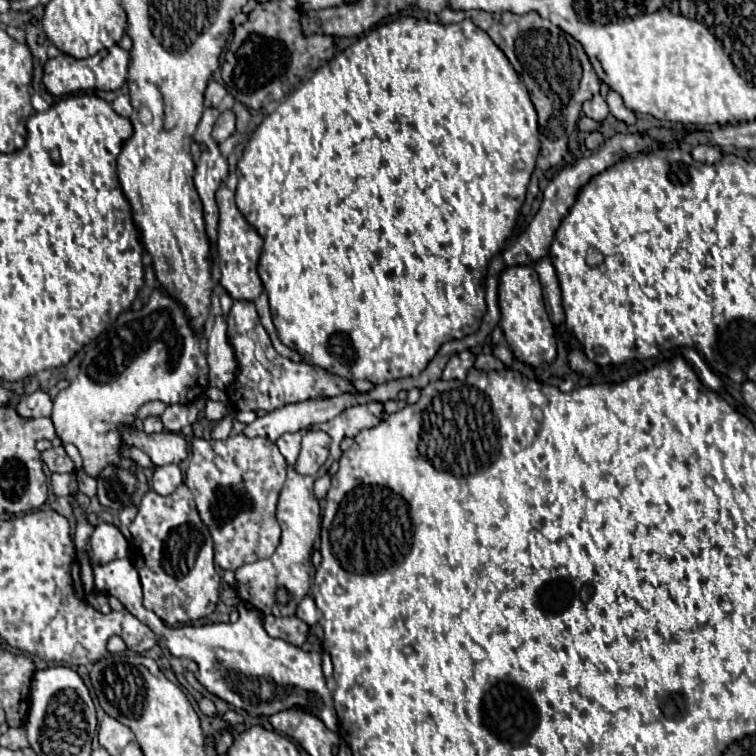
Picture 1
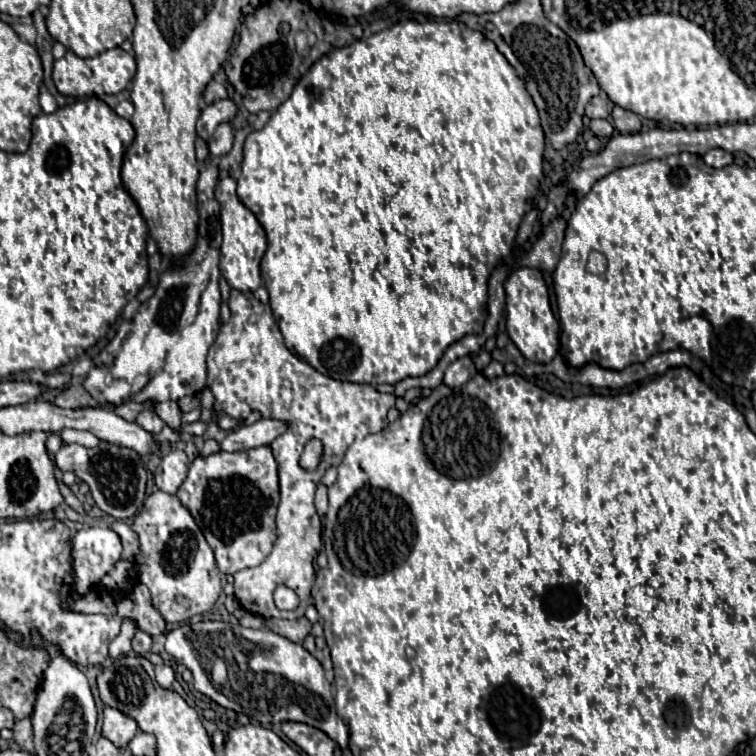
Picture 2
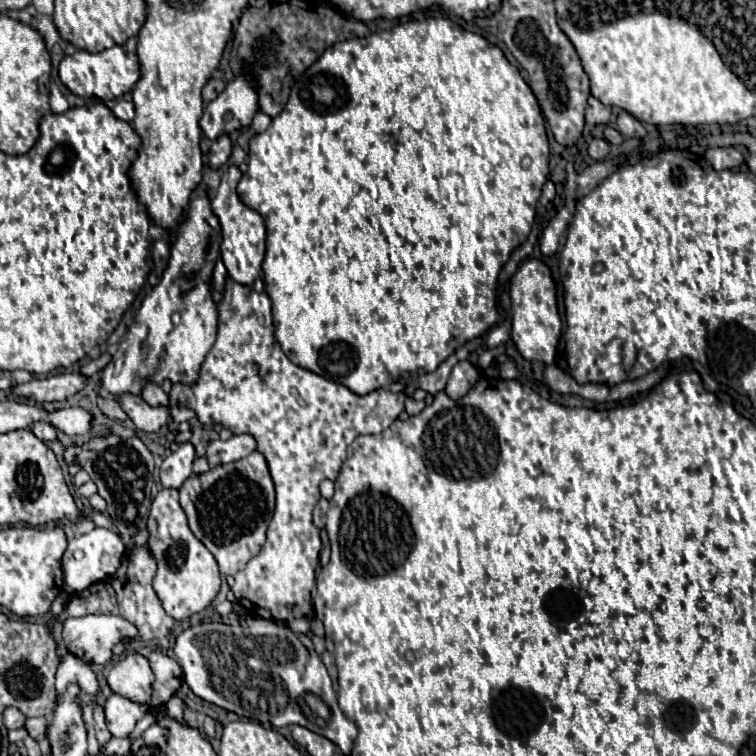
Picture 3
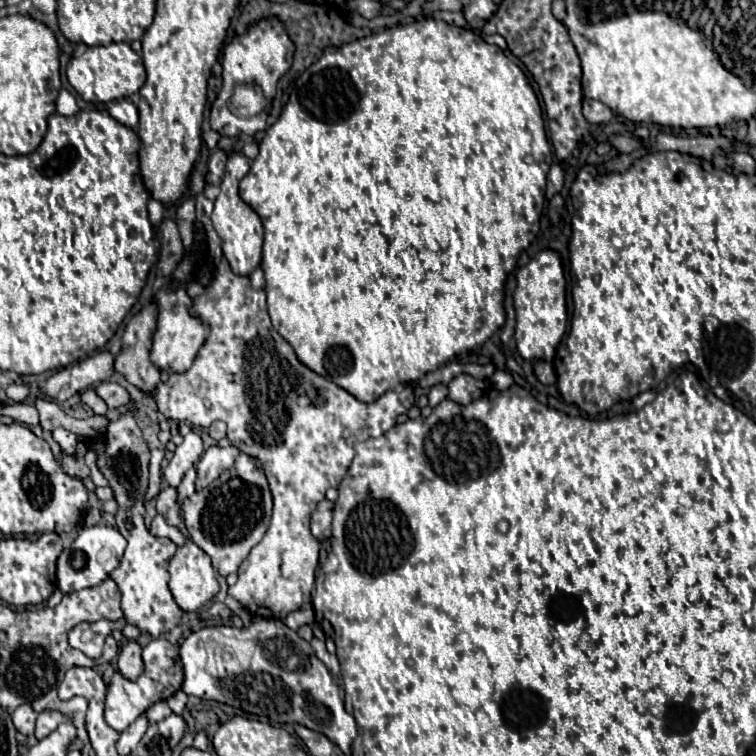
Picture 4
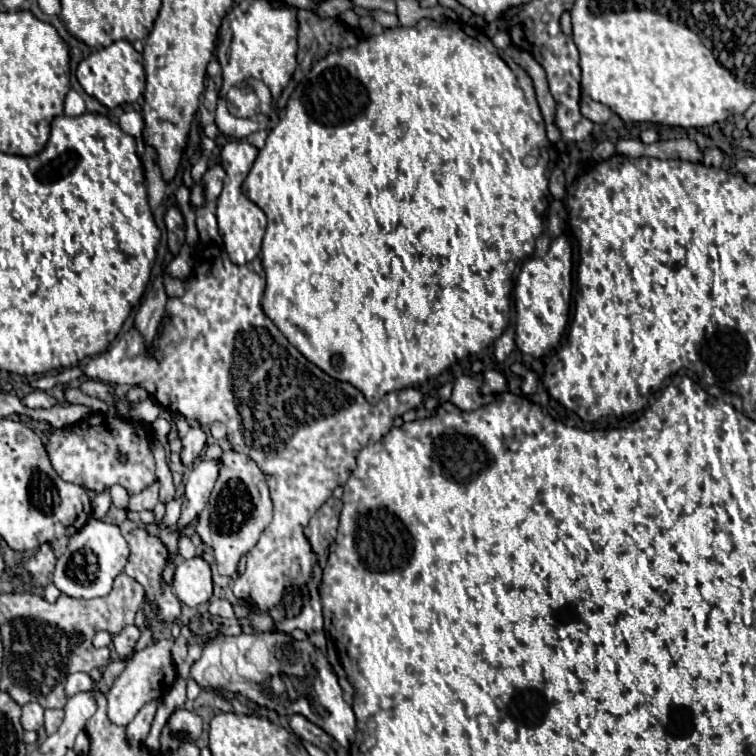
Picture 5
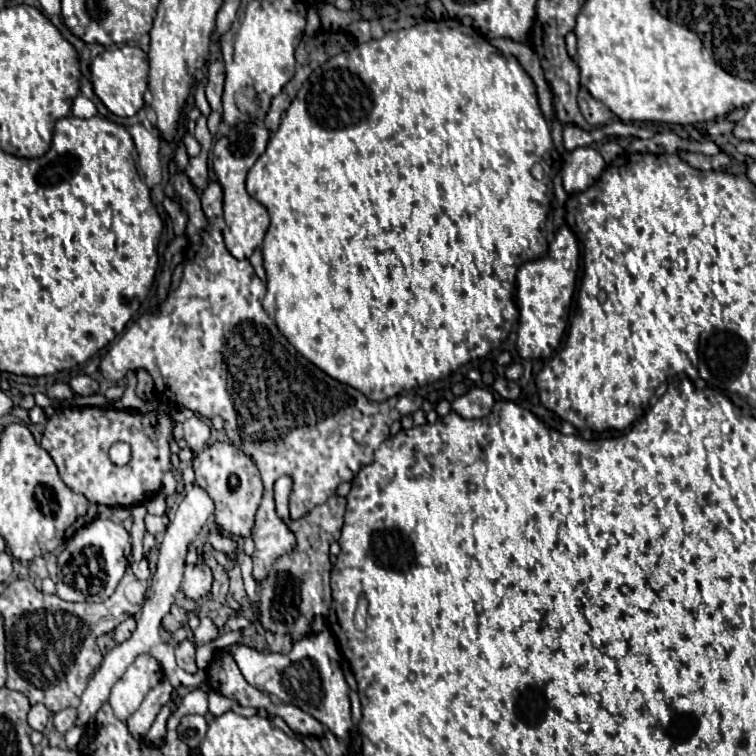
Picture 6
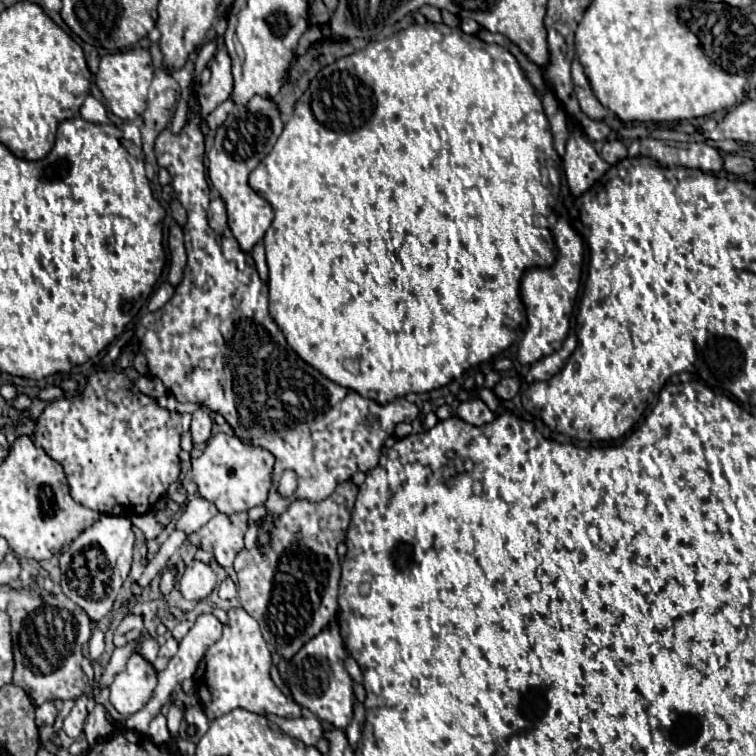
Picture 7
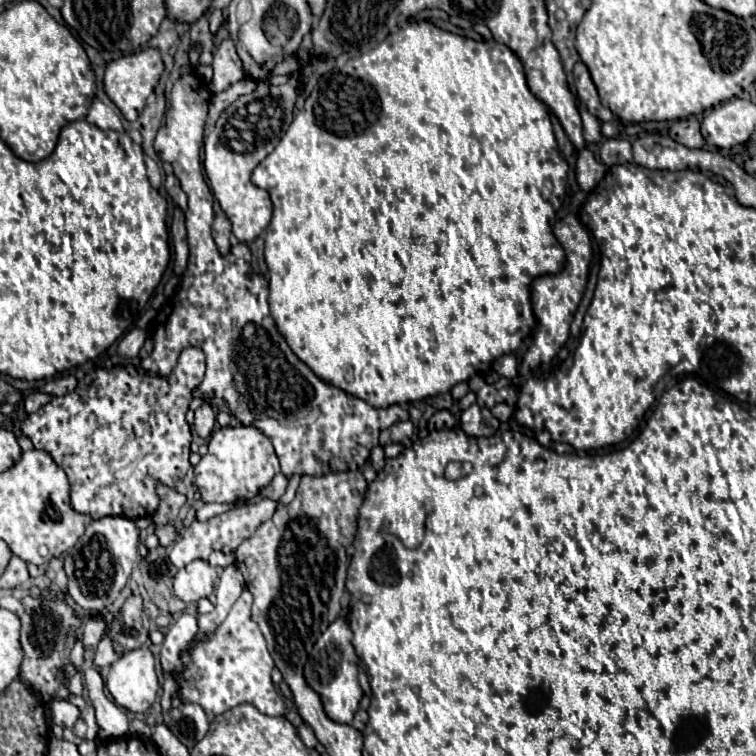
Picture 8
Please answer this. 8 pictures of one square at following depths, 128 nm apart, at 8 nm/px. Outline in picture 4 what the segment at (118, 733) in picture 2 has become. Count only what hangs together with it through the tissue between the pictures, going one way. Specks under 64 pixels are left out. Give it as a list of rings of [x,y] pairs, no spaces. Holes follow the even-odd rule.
[[[154,638],[142,652],[144,658],[144,672],[136,682],[126,680],[124,676],[120,676],[118,672],[112,676],[112,682],[108,686],[108,694],[106,694],[106,722],[108,726],[112,726],[116,732],[126,730],[140,714],[144,714],[152,704],[170,698],[174,692],[180,690],[184,674],[182,674],[182,666],[180,666],[180,656],[178,656],[178,648],[172,646],[166,638]]]

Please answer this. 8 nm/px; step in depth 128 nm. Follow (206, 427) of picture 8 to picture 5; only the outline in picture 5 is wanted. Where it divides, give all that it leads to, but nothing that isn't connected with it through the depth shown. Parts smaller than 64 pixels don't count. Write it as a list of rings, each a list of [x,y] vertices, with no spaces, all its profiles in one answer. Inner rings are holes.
[[[192,426],[186,436],[182,438],[182,452],[180,452],[180,458],[182,458],[182,464],[184,466],[192,466],[204,452],[206,448],[206,434],[200,426]]]

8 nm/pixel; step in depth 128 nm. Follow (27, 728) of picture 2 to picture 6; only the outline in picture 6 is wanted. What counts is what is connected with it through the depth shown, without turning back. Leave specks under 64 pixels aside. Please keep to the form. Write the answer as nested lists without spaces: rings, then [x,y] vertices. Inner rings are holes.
[[[66,708],[62,712],[56,712],[52,722],[54,722],[54,728],[62,734],[66,734],[68,731],[72,730],[74,727],[74,722],[77,718],[77,710],[74,708]]]

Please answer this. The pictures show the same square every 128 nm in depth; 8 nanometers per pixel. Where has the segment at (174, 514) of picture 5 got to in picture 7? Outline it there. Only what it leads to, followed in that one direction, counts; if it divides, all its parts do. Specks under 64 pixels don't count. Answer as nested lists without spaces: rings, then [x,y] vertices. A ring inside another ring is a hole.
[[[154,512],[140,514],[140,516],[132,518],[132,524],[134,524],[134,526],[138,526],[138,528],[144,532],[146,540],[152,540],[152,538],[156,538],[156,536],[162,532],[162,524],[158,522],[158,518],[156,518],[156,514],[154,514]]]

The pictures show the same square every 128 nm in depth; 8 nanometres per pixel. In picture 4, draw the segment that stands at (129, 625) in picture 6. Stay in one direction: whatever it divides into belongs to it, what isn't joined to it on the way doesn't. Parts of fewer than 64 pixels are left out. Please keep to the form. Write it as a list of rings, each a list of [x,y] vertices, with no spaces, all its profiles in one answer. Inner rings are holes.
[[[130,640],[130,642],[126,642],[120,648],[120,654],[118,654],[118,672],[124,674],[124,678],[128,678],[132,682],[144,672],[142,648],[138,646],[138,642]]]

